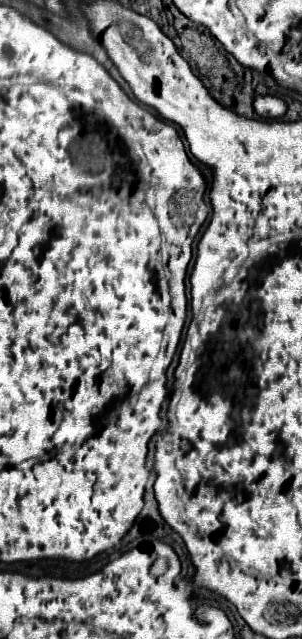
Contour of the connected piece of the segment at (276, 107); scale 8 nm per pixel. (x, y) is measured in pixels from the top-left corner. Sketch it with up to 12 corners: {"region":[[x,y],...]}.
{"region":[[258,95],[254,109],[264,119],[286,113],[286,103],[272,95]]}

